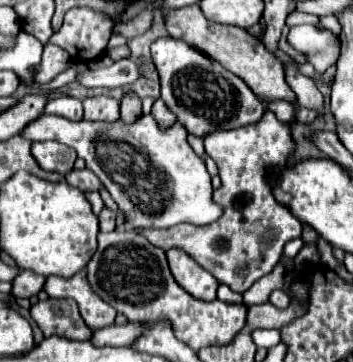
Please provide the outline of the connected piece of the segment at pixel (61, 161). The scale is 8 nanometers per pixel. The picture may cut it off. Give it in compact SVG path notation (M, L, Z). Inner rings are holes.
M32 142L32 156L44 170L60 176L66 176L76 160L76 152L58 142Z

